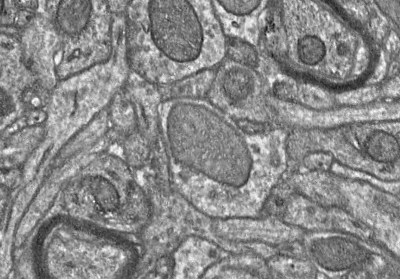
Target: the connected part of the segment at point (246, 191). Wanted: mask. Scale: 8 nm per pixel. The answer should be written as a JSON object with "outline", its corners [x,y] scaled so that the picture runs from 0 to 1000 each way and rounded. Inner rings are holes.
{"outline":[[[518,351],[405,358],[395,427],[433,681],[530,785],[655,774],[678,681],[725,613],[715,538],[723,459],[670,452],[660,473],[618,477]]]}

